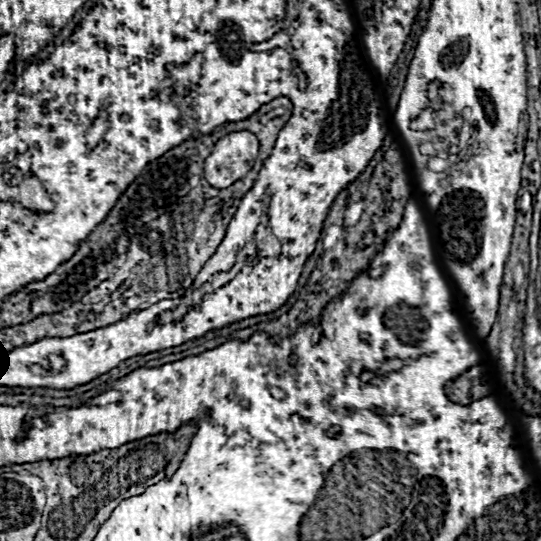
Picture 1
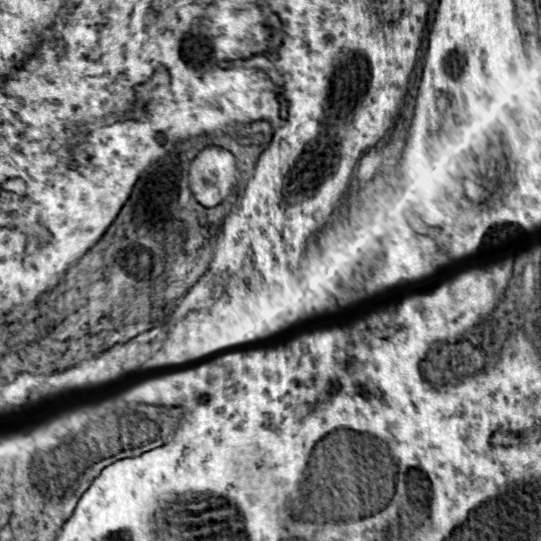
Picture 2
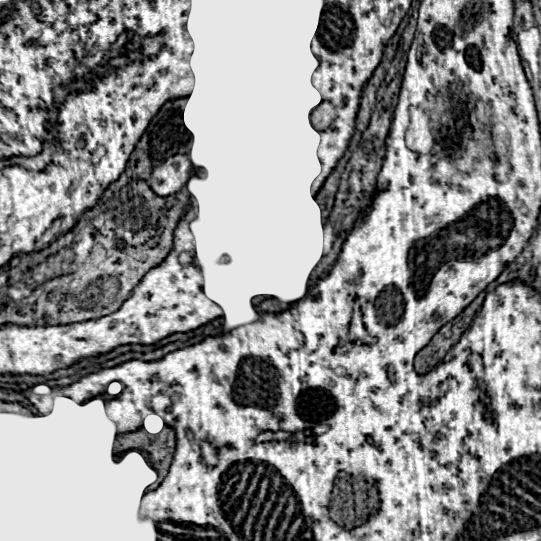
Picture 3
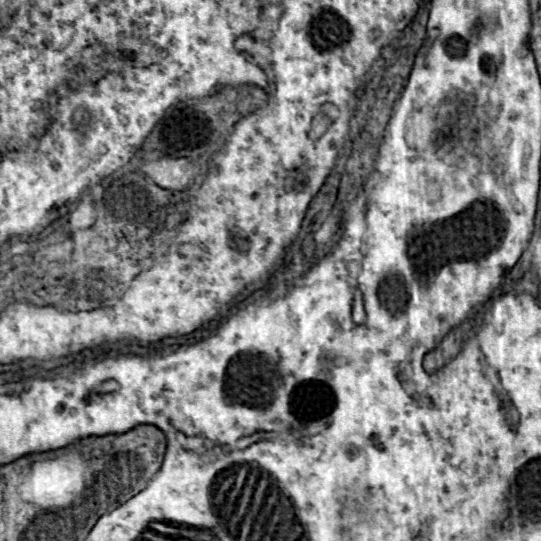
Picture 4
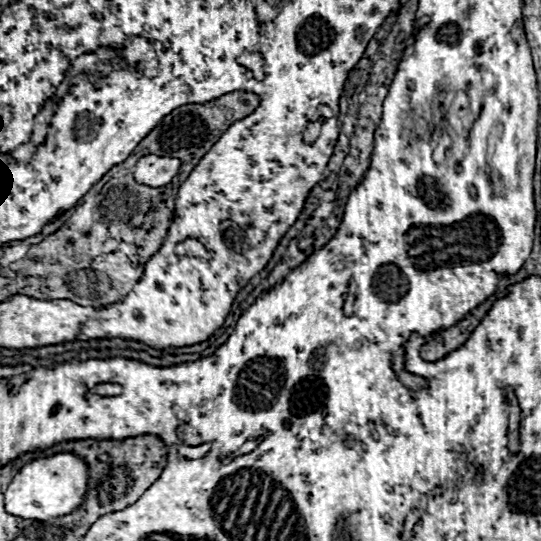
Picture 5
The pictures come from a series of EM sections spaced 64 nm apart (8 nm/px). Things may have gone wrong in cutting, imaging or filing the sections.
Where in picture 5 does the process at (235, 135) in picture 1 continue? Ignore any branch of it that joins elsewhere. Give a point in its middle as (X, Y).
(152, 169)

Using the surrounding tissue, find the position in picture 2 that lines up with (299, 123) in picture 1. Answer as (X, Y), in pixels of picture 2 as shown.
(277, 155)

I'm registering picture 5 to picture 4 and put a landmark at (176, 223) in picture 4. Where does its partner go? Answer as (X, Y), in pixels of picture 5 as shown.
(169, 221)

